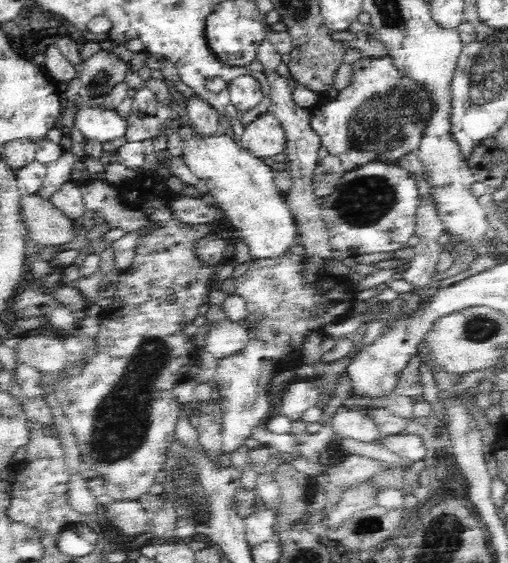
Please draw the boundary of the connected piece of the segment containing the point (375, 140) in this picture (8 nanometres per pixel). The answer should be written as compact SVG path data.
M390 53L380 57L362 55L351 64L352 78L348 86L334 98L322 97L309 109L312 130L319 136L319 147L337 158L345 172L352 172L366 164L348 164L348 150L368 156L372 162L380 160L398 165L398 160L416 153L426 134L426 126L434 114L434 101L426 85L410 75L400 73Z

